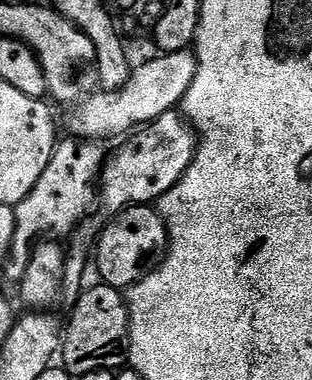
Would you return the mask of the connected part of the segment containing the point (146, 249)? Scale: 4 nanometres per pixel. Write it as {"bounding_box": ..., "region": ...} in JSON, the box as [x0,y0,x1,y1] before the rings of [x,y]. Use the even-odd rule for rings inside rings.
{"bounding_box":[96,205,170,289],"region":[[[135,205],[125,207],[120,214],[113,216],[103,226],[96,240],[96,255],[98,251],[98,275],[103,284],[108,287],[119,289],[129,289],[150,274],[155,266],[162,261],[162,256],[166,254],[166,248],[170,242],[170,235],[166,231],[166,223],[157,210],[150,205]]]}

